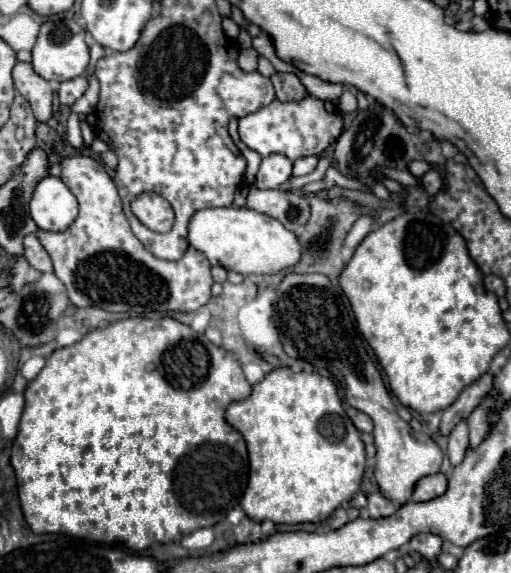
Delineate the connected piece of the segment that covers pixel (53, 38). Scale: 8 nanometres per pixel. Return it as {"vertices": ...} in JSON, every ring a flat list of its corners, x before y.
{"vertices":[[49,20,41,24,41,32,37,36,37,42,31,54,33,54,31,64,41,78,49,82,51,80,65,82,65,80,77,78,85,72,89,64,89,48,85,44,85,30,75,20]]}

